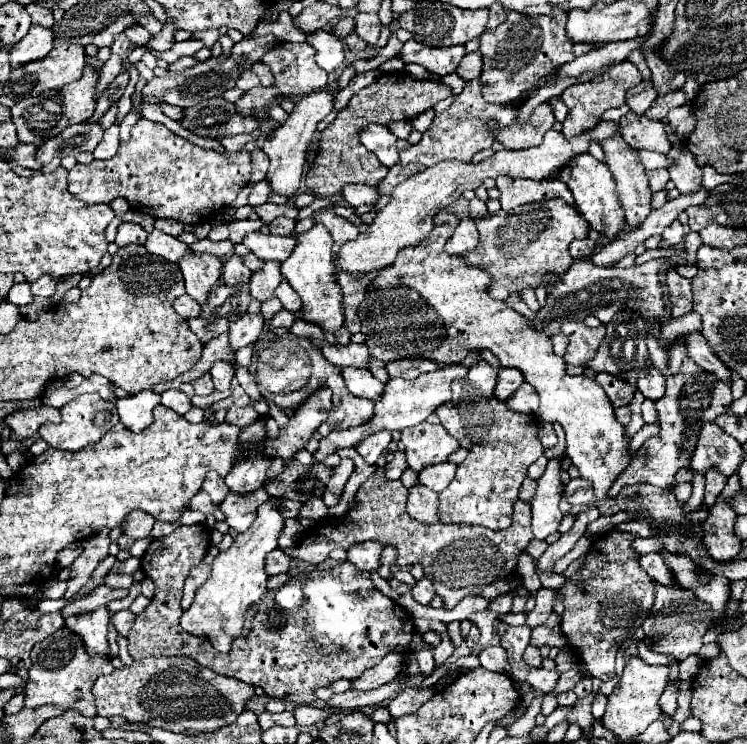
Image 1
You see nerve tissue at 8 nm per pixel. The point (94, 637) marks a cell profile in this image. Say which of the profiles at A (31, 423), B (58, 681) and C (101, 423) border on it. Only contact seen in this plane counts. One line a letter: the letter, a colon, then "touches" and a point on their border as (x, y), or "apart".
A: apart
B: touches (85, 644)
C: apart

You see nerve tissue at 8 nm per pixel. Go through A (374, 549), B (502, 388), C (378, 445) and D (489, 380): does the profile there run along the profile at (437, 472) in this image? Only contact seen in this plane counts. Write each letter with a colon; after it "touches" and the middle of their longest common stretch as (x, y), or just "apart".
A: apart
B: apart
C: apart
D: touches (451, 480)

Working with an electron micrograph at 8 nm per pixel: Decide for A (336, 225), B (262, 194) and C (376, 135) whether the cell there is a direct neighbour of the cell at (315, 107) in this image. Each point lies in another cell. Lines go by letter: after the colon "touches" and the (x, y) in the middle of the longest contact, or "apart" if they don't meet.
A: apart
B: touches (270, 184)
C: apart

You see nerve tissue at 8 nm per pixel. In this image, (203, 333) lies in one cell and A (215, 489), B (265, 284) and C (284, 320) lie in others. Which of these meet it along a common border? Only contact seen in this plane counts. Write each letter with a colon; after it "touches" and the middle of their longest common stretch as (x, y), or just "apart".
A: apart
B: touches (249, 290)
C: apart

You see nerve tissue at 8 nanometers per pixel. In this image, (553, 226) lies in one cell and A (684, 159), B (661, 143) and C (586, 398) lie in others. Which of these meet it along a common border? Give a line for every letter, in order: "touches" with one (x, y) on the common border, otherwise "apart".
A: apart
B: apart
C: touches (489, 275)

